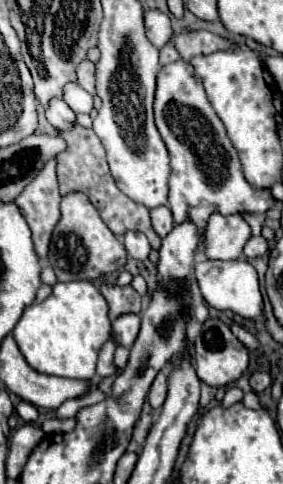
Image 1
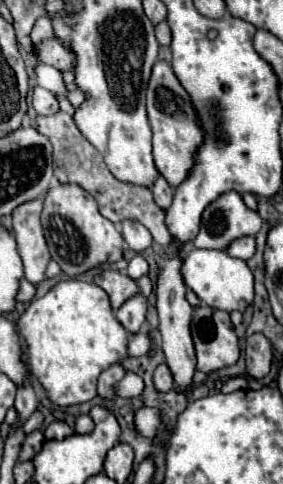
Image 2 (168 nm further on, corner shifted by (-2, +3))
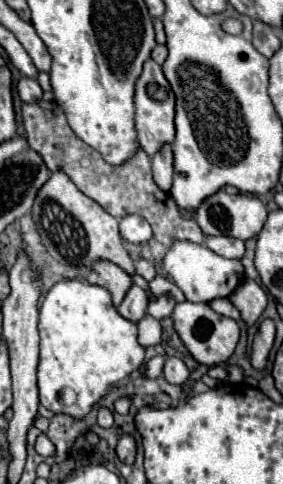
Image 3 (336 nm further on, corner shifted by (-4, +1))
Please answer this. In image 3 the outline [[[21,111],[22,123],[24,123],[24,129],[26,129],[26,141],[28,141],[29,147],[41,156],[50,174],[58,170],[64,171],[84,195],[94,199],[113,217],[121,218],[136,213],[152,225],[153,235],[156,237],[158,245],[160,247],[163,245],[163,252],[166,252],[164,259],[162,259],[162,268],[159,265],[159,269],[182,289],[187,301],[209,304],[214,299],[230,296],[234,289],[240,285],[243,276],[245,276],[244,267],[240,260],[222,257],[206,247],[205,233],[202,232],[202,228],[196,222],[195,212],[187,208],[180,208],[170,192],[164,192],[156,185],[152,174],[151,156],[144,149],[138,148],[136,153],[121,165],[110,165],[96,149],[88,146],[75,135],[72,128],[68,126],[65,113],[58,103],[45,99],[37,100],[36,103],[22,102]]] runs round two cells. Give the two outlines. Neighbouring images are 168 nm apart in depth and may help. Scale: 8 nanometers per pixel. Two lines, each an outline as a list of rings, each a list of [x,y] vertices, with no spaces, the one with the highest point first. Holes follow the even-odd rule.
[[[37,100],[36,103],[22,102],[22,123],[29,147],[39,154],[50,174],[64,171],[84,195],[94,199],[113,217],[121,218],[136,213],[152,225],[158,245],[167,249],[175,239],[205,244],[205,233],[196,222],[195,212],[180,208],[170,192],[164,192],[153,179],[151,156],[142,148],[121,165],[110,165],[102,155],[79,139],[68,126],[65,113],[58,103]]]
[[[175,239],[163,252],[166,252],[166,255],[162,259],[162,268],[159,265],[159,269],[182,289],[187,301],[209,304],[214,299],[230,296],[245,276],[244,267],[239,259],[217,255],[205,244]]]

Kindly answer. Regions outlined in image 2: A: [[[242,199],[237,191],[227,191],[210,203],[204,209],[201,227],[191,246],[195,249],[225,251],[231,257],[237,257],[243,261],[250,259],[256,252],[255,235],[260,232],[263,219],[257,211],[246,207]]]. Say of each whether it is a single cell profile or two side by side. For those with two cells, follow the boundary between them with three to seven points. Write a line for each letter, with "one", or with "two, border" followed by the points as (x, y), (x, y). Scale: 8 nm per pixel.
A: two, border (254, 236), (240, 236), (225, 251)

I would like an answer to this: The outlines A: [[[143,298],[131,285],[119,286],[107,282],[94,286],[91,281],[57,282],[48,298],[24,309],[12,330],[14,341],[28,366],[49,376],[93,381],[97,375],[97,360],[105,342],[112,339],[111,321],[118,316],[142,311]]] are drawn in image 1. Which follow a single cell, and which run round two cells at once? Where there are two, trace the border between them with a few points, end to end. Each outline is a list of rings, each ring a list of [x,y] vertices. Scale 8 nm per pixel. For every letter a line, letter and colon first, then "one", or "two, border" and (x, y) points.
A: two, border (99, 288), (99, 292), (107, 302), (108, 317), (111, 320)

